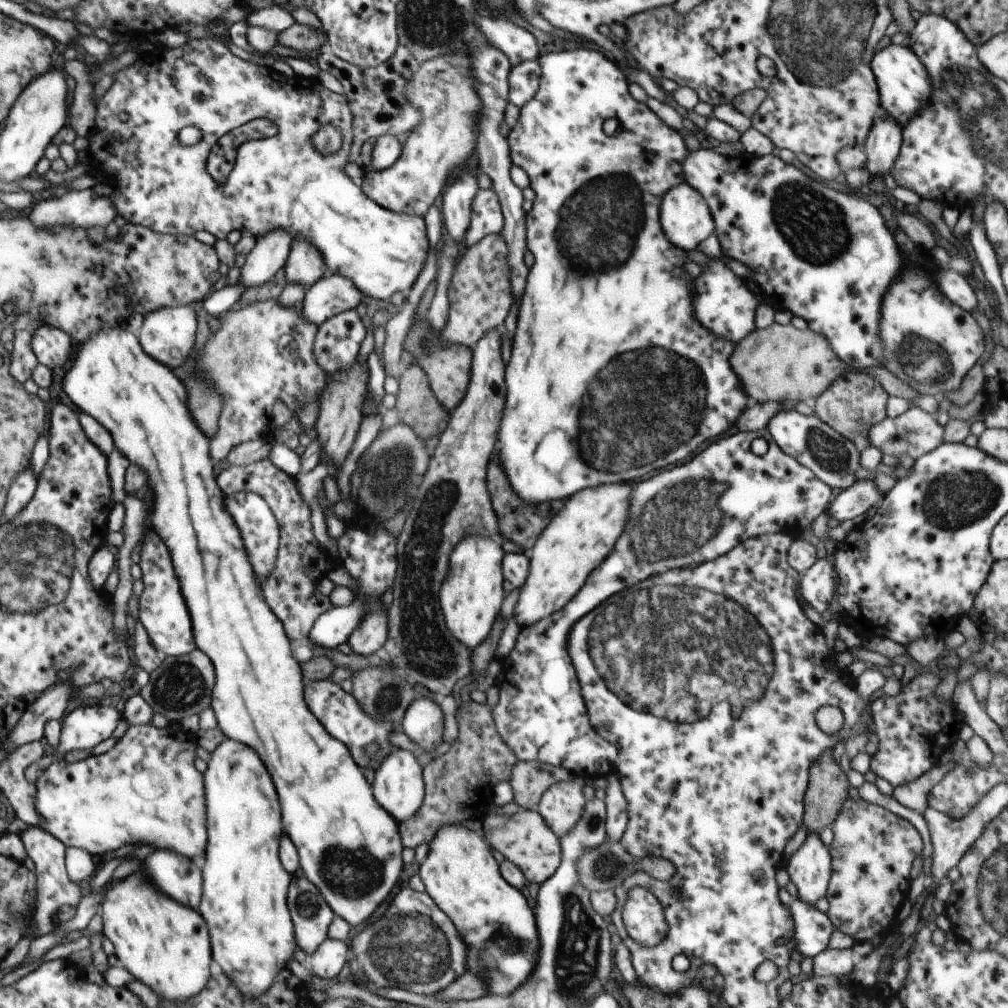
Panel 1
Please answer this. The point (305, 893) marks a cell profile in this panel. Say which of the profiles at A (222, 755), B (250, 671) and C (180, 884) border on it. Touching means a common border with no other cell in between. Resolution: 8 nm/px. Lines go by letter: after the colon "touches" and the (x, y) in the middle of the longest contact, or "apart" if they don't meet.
A: touches (290, 913)
B: touches (321, 894)
C: apart

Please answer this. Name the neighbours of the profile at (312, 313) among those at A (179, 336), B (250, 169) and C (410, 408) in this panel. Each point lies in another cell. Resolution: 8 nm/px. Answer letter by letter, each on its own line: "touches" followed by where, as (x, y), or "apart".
A: apart
B: touches (349, 279)
C: apart

